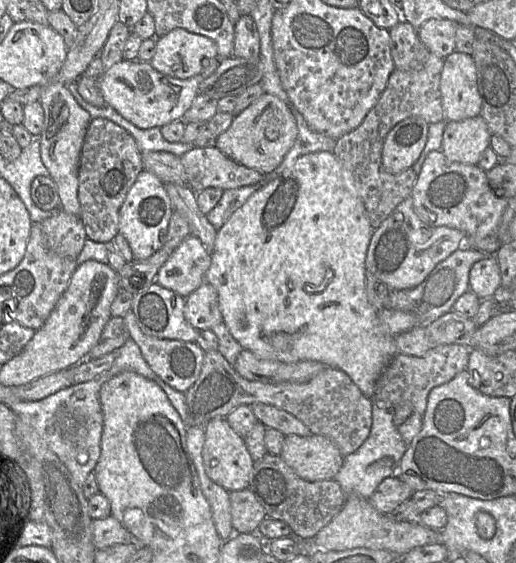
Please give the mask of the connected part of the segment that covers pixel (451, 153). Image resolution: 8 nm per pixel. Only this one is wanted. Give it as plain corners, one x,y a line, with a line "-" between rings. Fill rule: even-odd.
481,115
446,122
442,152
451,162
477,165
490,145
491,130

